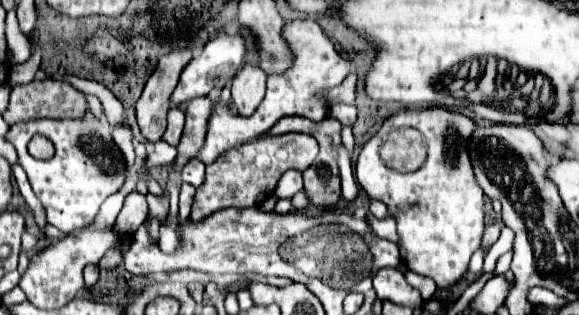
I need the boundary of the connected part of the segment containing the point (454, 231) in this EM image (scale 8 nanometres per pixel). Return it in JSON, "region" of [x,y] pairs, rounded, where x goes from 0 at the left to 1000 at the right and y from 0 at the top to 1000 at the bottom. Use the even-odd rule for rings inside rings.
{"region":[[[737,340],[737,346],[720,346],[720,352],[693,346],[689,359],[665,378],[661,403],[627,460],[627,479],[620,486],[620,505],[613,517],[617,575],[627,594],[627,606],[641,632],[658,632],[672,657],[672,676],[686,695],[686,740],[693,752],[696,835],[706,848],[706,860],[744,879],[762,917],[786,905],[786,892],[807,860],[810,822],[827,790],[834,733],[838,733],[838,613],[834,600],[827,600],[827,581],[820,575],[820,549],[813,537],[813,505],[807,479],[807,448],[813,422],[820,422],[824,403],[827,397],[813,371],[769,346],[769,340]],[[686,403],[717,403],[734,435],[737,505],[713,549],[686,549],[672,537],[655,498],[655,467],[661,460],[672,416]]]}

